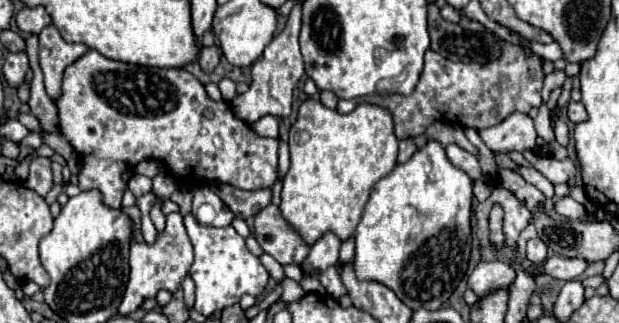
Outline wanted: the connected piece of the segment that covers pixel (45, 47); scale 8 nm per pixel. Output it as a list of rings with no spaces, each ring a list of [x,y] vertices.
[[[54,24],[46,26],[38,34],[38,38],[40,38],[40,68],[44,72],[44,86],[48,96],[56,100],[60,96],[60,82],[64,68],[74,60],[78,60],[84,52],[88,52],[88,46],[64,42]]]

